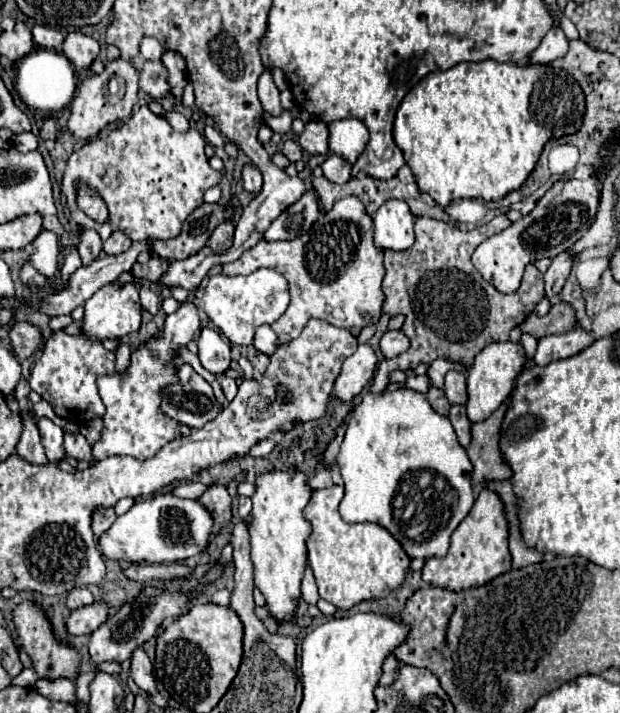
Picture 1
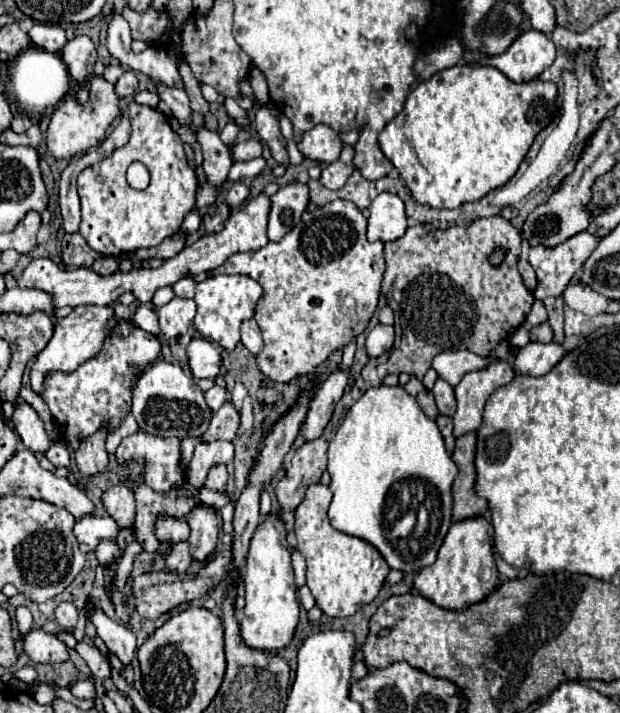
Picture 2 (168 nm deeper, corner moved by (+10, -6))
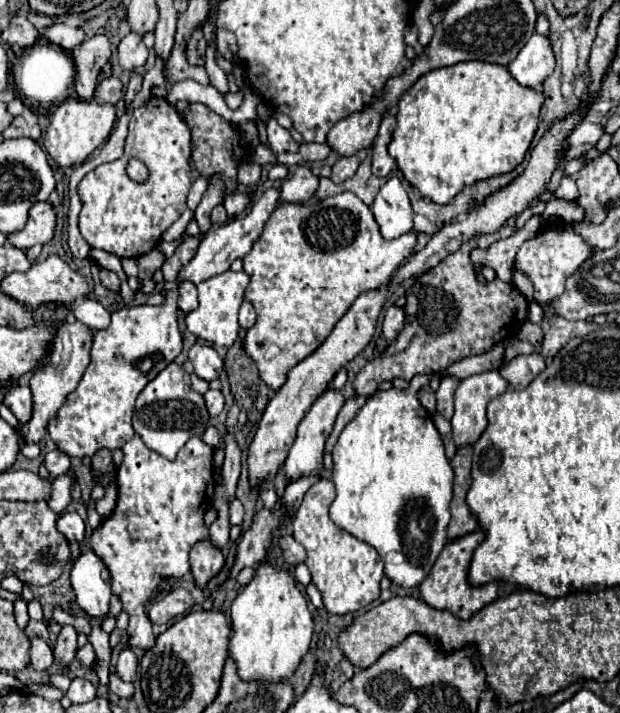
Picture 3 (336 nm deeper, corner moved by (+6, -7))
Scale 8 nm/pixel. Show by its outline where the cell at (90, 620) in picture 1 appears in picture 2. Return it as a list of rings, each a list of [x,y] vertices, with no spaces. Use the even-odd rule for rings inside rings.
[[[32,630],[24,638],[24,650],[32,658],[32,662],[64,662],[68,660],[66,644],[50,632]]]

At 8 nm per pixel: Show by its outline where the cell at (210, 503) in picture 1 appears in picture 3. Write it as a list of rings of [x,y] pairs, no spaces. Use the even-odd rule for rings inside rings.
[[[200,541],[190,553],[190,565],[194,583],[202,589],[214,575],[220,573],[220,569],[224,567],[224,557],[222,551],[216,549],[210,541]]]

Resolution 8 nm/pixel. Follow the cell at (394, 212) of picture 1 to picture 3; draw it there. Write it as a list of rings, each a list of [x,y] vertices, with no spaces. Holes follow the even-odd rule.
[[[390,177],[380,187],[370,209],[386,239],[400,237],[414,227],[414,223],[412,223],[414,211],[410,207],[408,195],[398,177]]]

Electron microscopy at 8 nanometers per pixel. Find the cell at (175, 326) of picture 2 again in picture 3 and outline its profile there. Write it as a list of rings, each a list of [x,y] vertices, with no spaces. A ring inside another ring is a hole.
[[[182,281],[178,285],[178,307],[188,313],[198,307],[198,297],[196,297],[196,285],[192,281]]]

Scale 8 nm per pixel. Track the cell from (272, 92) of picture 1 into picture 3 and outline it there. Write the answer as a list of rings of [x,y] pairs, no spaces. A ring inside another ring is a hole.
[[[276,119],[268,121],[268,145],[274,153],[298,153],[298,143],[292,139],[292,135],[276,123]]]

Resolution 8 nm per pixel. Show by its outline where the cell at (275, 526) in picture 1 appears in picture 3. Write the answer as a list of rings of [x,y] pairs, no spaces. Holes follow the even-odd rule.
[[[262,563],[256,569],[256,575],[248,585],[242,587],[240,595],[232,603],[232,635],[228,643],[228,653],[236,663],[238,677],[242,681],[264,681],[264,683],[282,683],[298,669],[302,657],[308,651],[312,639],[312,615],[302,593],[296,589],[294,577],[286,571]]]

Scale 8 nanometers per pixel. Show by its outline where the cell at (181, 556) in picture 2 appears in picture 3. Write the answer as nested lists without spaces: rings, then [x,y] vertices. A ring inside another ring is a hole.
[[[134,435],[124,447],[124,461],[122,467],[118,469],[116,475],[116,485],[118,485],[118,499],[116,499],[116,509],[112,511],[110,517],[102,519],[100,527],[94,529],[88,537],[90,547],[94,553],[104,559],[106,567],[110,569],[112,575],[112,593],[120,597],[122,601],[122,611],[128,613],[128,643],[126,647],[134,649],[140,647],[144,651],[152,649],[156,637],[152,633],[152,623],[146,617],[146,605],[158,585],[164,579],[180,579],[190,571],[190,549],[198,543],[208,539],[208,527],[204,525],[204,513],[212,507],[212,497],[216,491],[216,481],[214,481],[214,463],[212,455],[214,449],[206,445],[200,437],[190,437],[186,445],[180,449],[174,461],[168,461],[166,457],[160,457],[160,453],[152,453],[142,441],[140,435]]]

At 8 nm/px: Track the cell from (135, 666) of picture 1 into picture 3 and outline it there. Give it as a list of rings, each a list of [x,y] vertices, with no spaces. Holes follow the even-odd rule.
[[[92,549],[80,551],[70,569],[70,583],[78,605],[92,617],[106,617],[110,603],[110,573]]]

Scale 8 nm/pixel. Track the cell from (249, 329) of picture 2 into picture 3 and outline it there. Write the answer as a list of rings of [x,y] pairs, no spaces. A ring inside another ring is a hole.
[[[246,299],[242,301],[238,319],[240,319],[240,327],[242,327],[242,329],[250,329],[250,327],[256,323],[256,311],[254,311],[254,307],[252,307],[250,301],[246,301]]]

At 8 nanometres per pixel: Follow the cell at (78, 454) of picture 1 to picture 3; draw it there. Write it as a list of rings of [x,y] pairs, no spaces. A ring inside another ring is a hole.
[[[56,449],[56,451],[46,453],[46,457],[44,457],[44,465],[46,465],[48,473],[50,473],[48,481],[52,483],[58,475],[62,475],[62,473],[66,473],[66,471],[70,469],[70,457],[68,457],[66,453],[62,453],[62,451]]]

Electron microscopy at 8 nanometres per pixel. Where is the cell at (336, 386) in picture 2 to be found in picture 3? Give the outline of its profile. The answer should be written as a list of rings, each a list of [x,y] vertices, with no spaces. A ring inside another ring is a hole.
[[[324,391],[310,407],[310,411],[304,415],[304,419],[300,421],[298,425],[298,437],[294,441],[294,445],[290,447],[290,453],[282,465],[284,473],[286,473],[286,479],[288,481],[296,481],[304,475],[316,475],[316,473],[322,473],[324,471],[324,465],[322,465],[322,457],[324,457],[324,443],[328,439],[328,435],[332,433],[332,427],[334,427],[334,421],[336,421],[336,415],[338,411],[342,409],[344,405],[344,397],[340,391]]]

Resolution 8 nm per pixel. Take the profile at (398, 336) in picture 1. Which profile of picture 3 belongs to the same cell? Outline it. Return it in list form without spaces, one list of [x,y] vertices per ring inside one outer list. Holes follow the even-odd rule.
[[[388,307],[382,323],[382,337],[394,341],[404,327],[404,309],[402,307]]]

